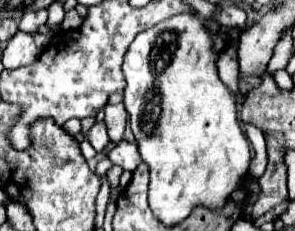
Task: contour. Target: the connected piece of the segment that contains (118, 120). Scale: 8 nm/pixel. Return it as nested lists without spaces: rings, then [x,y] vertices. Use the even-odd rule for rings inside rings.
[[[123,104],[105,108],[105,126],[107,126],[107,134],[109,134],[111,142],[117,144],[123,140],[123,132],[127,126],[127,112],[125,112]]]

